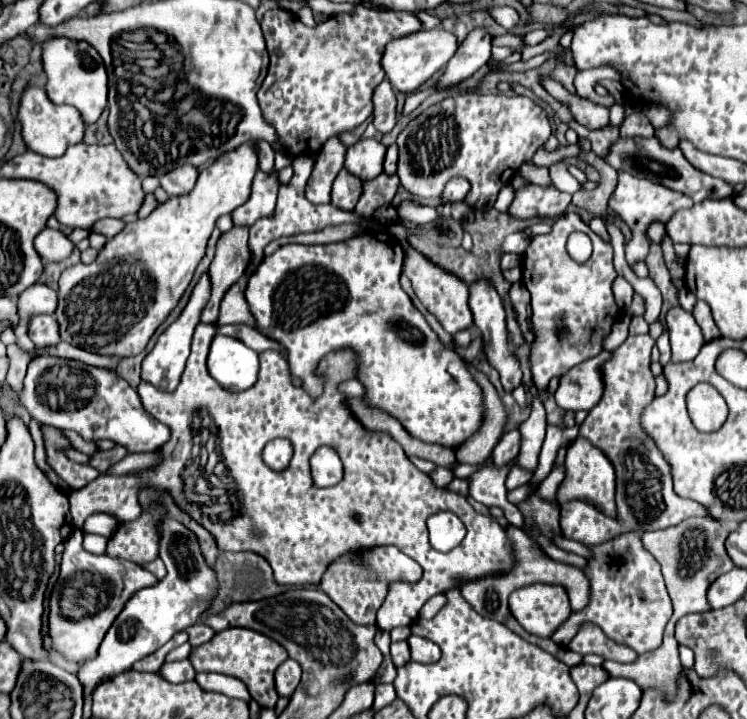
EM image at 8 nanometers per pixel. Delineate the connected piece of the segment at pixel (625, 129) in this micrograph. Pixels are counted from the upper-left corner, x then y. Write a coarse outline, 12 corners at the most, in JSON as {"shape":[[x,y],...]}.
{"shape":[[642,112],[622,122],[620,136],[648,138],[654,128]]}

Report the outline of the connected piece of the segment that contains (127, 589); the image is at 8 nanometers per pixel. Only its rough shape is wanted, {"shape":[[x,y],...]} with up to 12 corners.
{"shape":[[76,528],[50,596],[54,648],[92,660],[130,596],[158,578],[84,552]]}

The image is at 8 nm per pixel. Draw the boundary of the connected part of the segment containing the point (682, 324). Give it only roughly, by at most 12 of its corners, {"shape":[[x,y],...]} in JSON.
{"shape":[[680,306],[664,316],[672,362],[694,360],[704,338]]}

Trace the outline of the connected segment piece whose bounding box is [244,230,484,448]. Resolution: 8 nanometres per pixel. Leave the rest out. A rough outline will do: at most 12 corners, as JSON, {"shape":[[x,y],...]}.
{"shape":[[384,230],[286,244],[250,276],[256,330],[312,374],[358,354],[366,400],[462,446],[482,390],[400,286]]}

